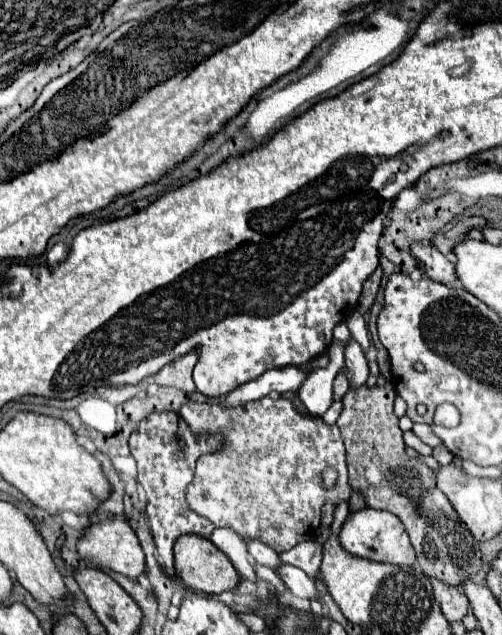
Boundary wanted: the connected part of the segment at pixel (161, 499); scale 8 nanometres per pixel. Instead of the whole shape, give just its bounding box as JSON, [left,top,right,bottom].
[130,412,220,572]

